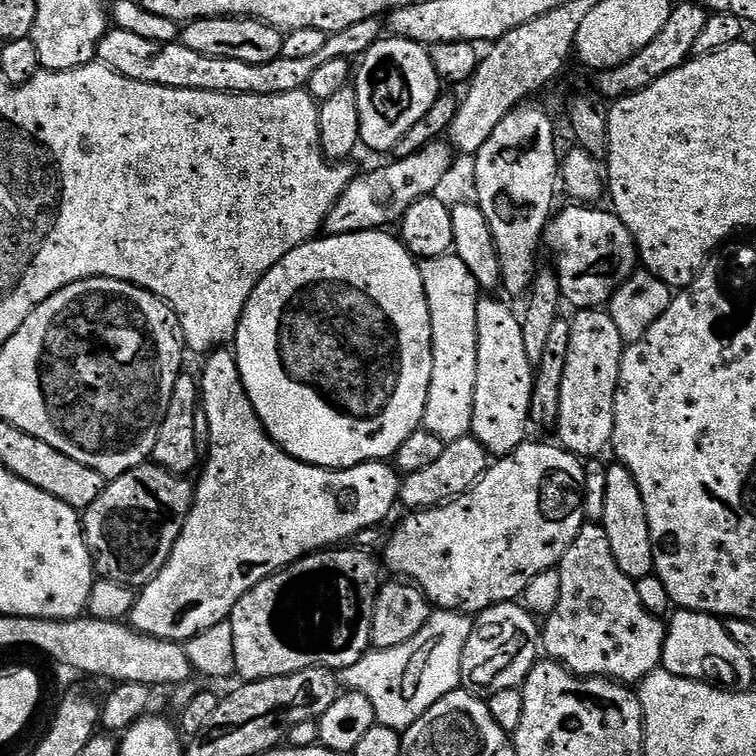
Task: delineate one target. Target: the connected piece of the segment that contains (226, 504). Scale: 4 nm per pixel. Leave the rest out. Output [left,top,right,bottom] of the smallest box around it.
[130,346,402,642]

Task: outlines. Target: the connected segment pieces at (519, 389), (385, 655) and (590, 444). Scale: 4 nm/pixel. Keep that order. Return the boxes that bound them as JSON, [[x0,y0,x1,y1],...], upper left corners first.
[[471,298,534,458],[343,610,472,730],[554,310,626,458]]

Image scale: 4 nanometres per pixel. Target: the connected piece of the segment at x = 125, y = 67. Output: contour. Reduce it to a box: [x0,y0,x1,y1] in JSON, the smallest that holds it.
[96,18,381,96]

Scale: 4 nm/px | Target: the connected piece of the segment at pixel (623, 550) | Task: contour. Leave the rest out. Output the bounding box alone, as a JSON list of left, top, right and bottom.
[602,462,654,580]

